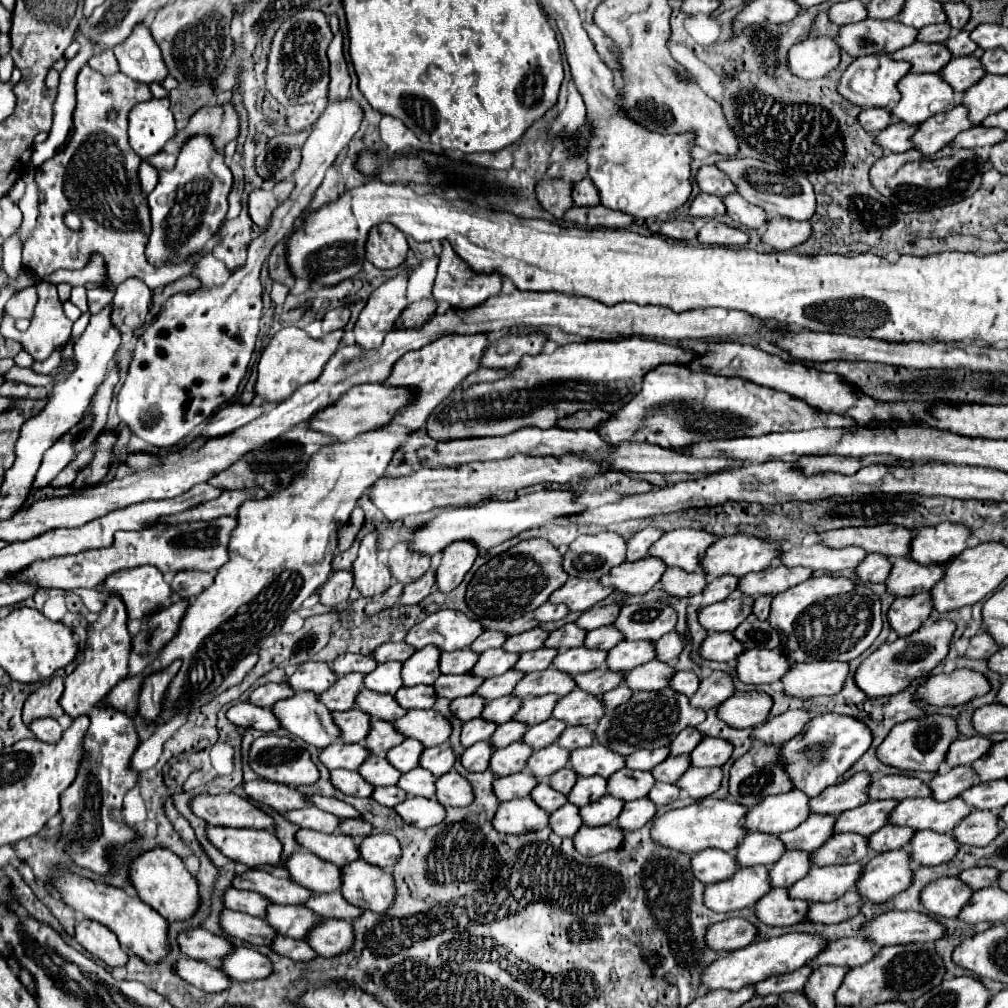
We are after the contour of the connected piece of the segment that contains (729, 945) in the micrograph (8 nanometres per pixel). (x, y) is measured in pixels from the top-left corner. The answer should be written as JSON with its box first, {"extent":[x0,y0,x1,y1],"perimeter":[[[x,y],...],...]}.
{"extent":[705,918,757,952],"perimeter":[[[741,918],[717,922],[705,932],[705,944],[715,952],[725,952],[725,950],[731,952],[731,950],[745,948],[755,938],[757,938],[755,926]]]}

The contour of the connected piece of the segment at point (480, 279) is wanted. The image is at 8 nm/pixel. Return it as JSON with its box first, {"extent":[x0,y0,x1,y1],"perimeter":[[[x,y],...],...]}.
{"extent":[433,242,501,310],"perimeter":[[[443,242],[439,254],[437,278],[433,284],[433,296],[437,302],[459,306],[461,310],[473,308],[487,298],[501,292],[501,276],[497,272],[479,274],[473,272],[465,260],[461,260],[449,242]]]}

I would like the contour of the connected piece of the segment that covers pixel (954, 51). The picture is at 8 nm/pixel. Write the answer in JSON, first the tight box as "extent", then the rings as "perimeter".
{"extent":[945,30,977,56],"perimeter":[[[961,30],[959,34],[947,38],[945,46],[951,52],[951,56],[967,56],[967,54],[973,54],[977,50],[977,44],[969,38],[967,30]]]}

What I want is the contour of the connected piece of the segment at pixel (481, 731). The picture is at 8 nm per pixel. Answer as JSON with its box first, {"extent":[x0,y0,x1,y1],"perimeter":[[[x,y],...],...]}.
{"extent":[461,718,497,748],"perimeter":[[[475,718],[473,722],[465,722],[463,728],[461,728],[461,744],[465,748],[469,748],[475,742],[489,740],[489,734],[493,734],[493,728],[497,728],[497,724],[485,722],[483,718]]]}

